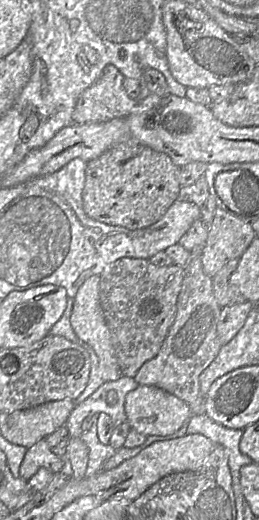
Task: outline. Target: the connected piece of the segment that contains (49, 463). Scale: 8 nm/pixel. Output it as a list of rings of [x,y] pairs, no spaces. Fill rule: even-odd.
[[[42,439],[27,448],[26,454],[19,469],[19,477],[25,481],[32,478],[40,469],[50,470],[52,473],[60,473],[67,467],[64,456],[54,454],[47,442]]]

